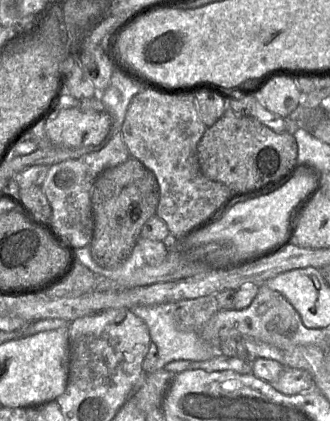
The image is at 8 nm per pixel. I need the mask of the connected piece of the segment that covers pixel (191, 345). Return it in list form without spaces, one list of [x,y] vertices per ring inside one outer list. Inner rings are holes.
[[[163,303],[152,306],[138,306],[133,310],[148,327],[152,342],[157,346],[159,361],[156,370],[175,360],[204,361],[216,356],[224,355],[217,346],[205,342],[197,331],[184,331],[177,328],[175,310],[177,303]]]

